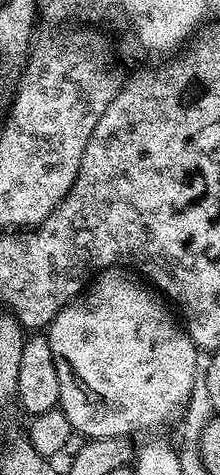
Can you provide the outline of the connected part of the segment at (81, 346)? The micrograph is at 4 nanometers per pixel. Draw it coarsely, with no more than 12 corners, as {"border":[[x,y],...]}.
{"border":[[138,272],[52,319],[58,408],[88,439],[182,418],[197,350]]}

